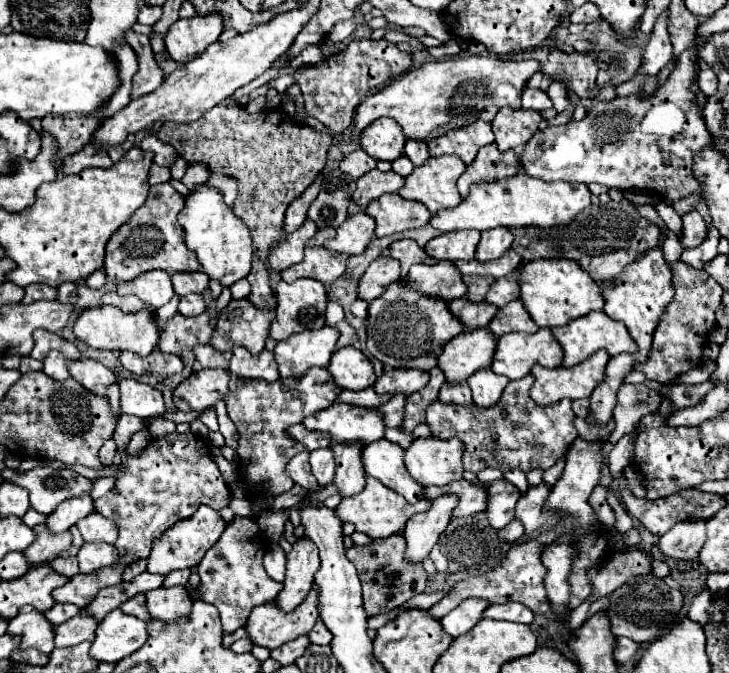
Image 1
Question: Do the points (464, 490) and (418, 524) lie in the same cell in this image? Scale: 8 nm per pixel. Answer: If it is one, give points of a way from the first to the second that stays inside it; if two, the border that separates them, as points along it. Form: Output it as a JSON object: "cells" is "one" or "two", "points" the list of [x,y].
{"cells":"two","points":[[433,499],[440,497],[442,494],[455,494],[457,496],[458,503],[457,506],[453,509],[452,517]]}

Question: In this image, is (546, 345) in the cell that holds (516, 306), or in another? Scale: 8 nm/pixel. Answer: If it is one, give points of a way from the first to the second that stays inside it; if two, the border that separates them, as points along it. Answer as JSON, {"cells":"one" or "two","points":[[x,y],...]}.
{"cells":"two","points":[[497,338],[514,332],[523,332],[528,334],[536,333],[540,328]]}

